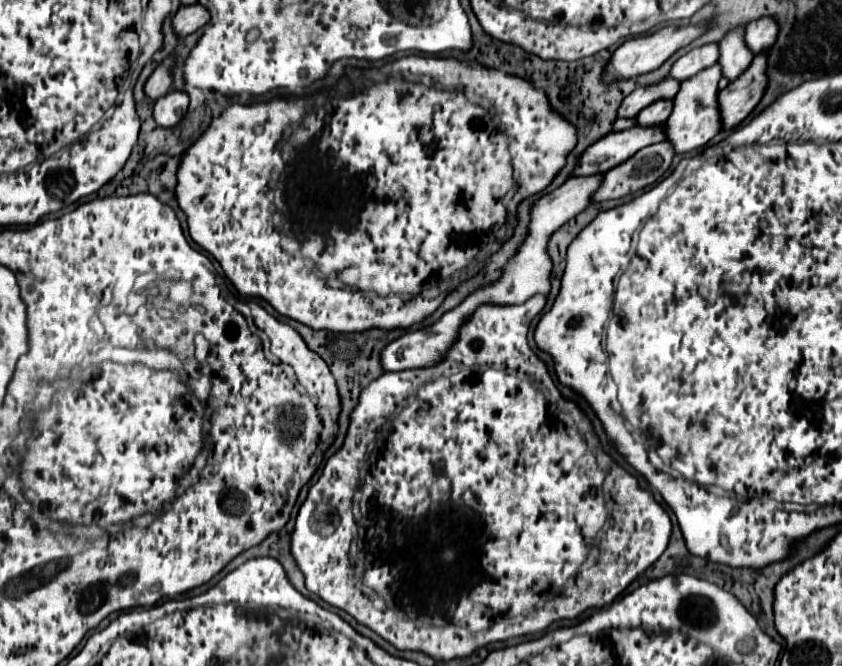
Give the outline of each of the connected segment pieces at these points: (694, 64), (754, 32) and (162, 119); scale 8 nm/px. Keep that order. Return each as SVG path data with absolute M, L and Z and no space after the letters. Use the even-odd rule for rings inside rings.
M710 42L710 44L704 44L700 48L692 48L688 54L684 54L682 58L678 58L674 62L670 74L682 82L688 76L694 76L696 72L716 64L718 56L720 56L720 44L718 42Z
M758 18L746 26L746 42L754 54L762 52L764 48L770 48L776 42L776 36L780 32L780 26L774 18Z
M170 90L168 94L164 94L160 100L156 100L156 106L154 106L154 116L156 116L156 122L162 124L162 128L170 128L170 126L176 126L186 110L188 110L188 92L182 92L182 90Z

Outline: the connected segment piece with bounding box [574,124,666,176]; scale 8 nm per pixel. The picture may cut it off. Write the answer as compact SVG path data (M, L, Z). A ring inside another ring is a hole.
M666 124L634 126L634 128L628 128L622 132L610 132L608 136L604 136L596 144L592 144L592 148L588 148L588 152L584 152L574 174L590 176L590 174L608 172L610 168L618 166L620 162L626 162L630 156L634 156L644 146L666 140L664 136L666 136Z

